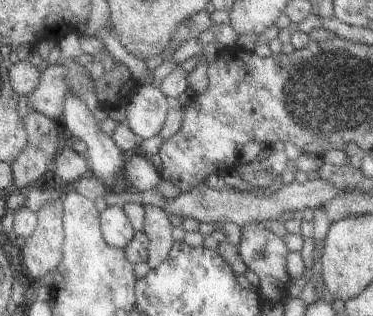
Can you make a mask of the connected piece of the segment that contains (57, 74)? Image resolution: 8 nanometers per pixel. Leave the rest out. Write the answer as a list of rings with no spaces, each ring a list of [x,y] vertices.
[[[62,64],[46,67],[39,74],[35,89],[27,95],[27,108],[57,121],[62,114],[62,103],[68,91],[68,70]]]

